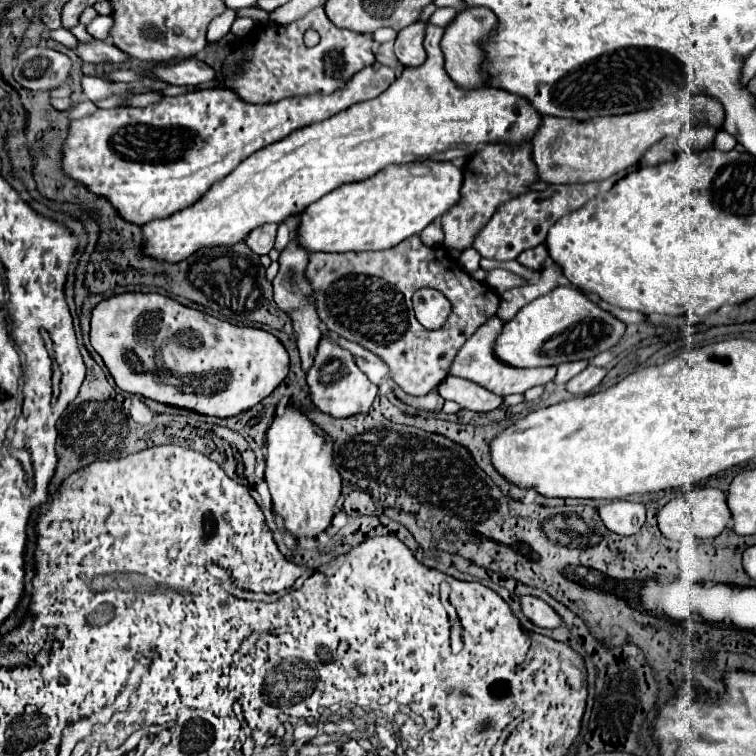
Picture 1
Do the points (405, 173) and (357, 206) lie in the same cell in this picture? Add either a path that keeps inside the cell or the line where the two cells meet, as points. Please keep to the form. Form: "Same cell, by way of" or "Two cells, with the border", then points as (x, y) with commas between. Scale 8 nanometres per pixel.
Same cell, by way of (379, 184), (361, 204)

